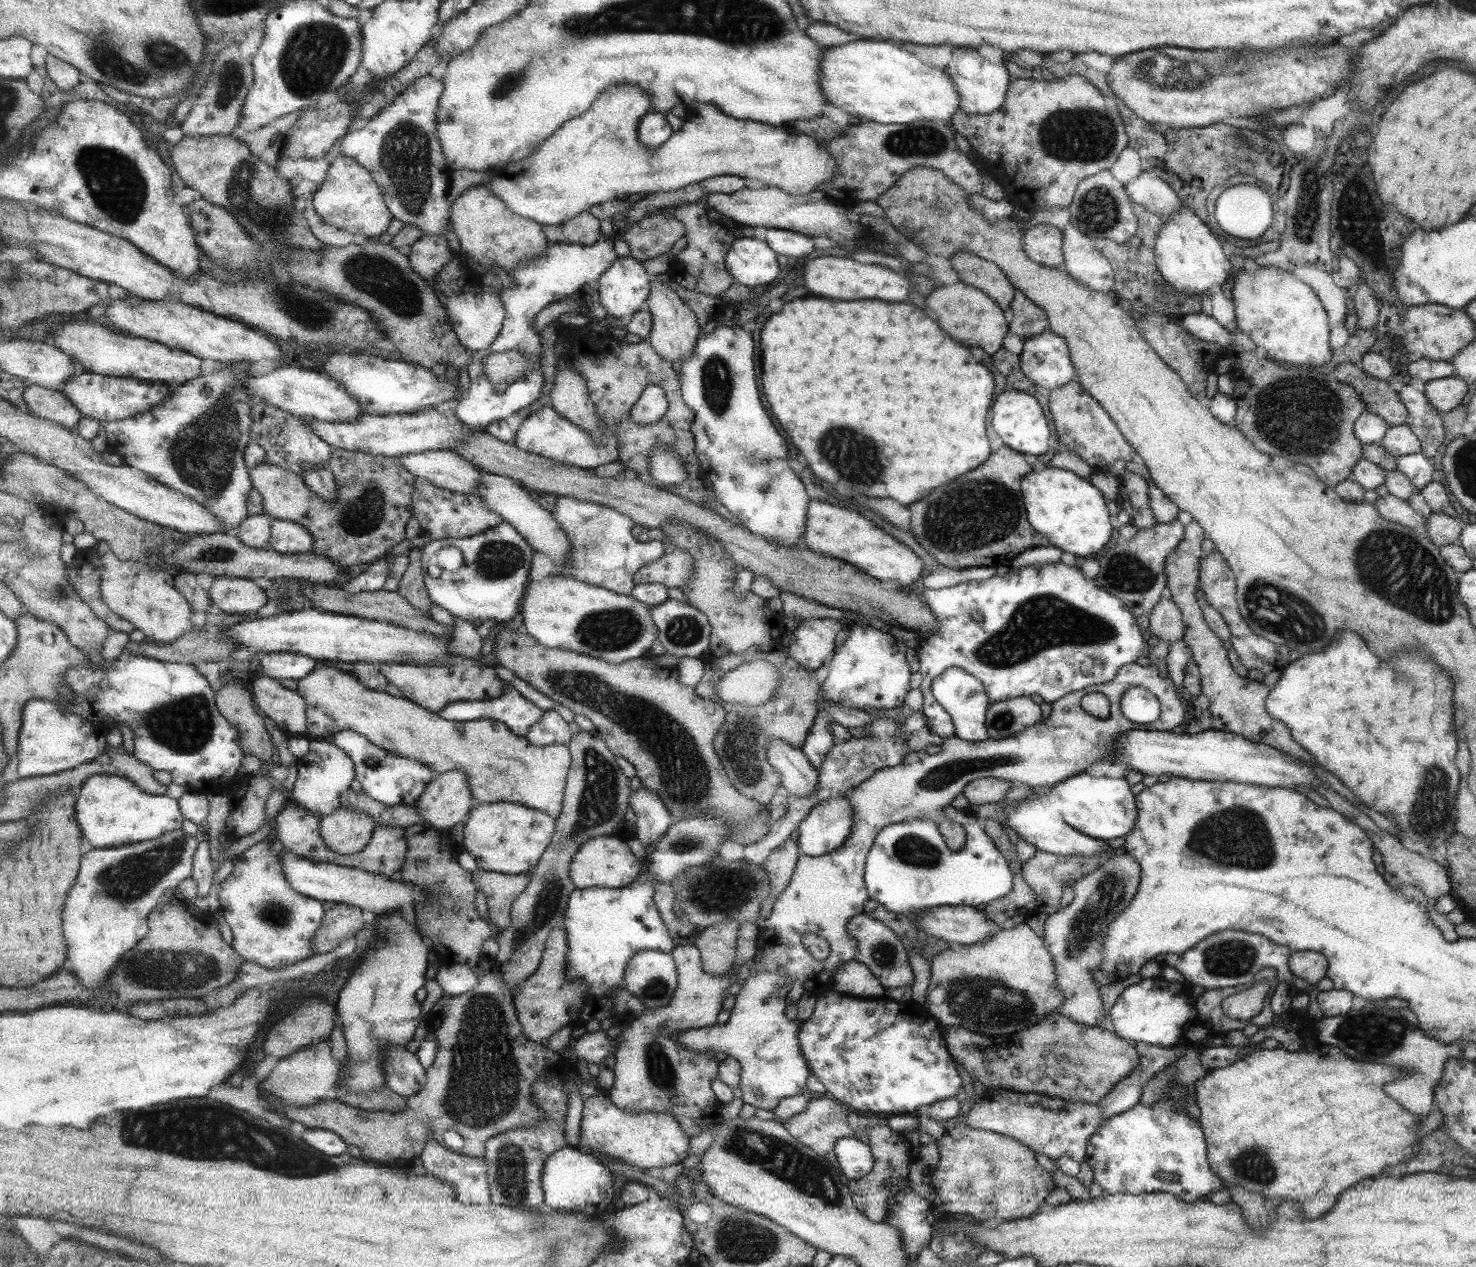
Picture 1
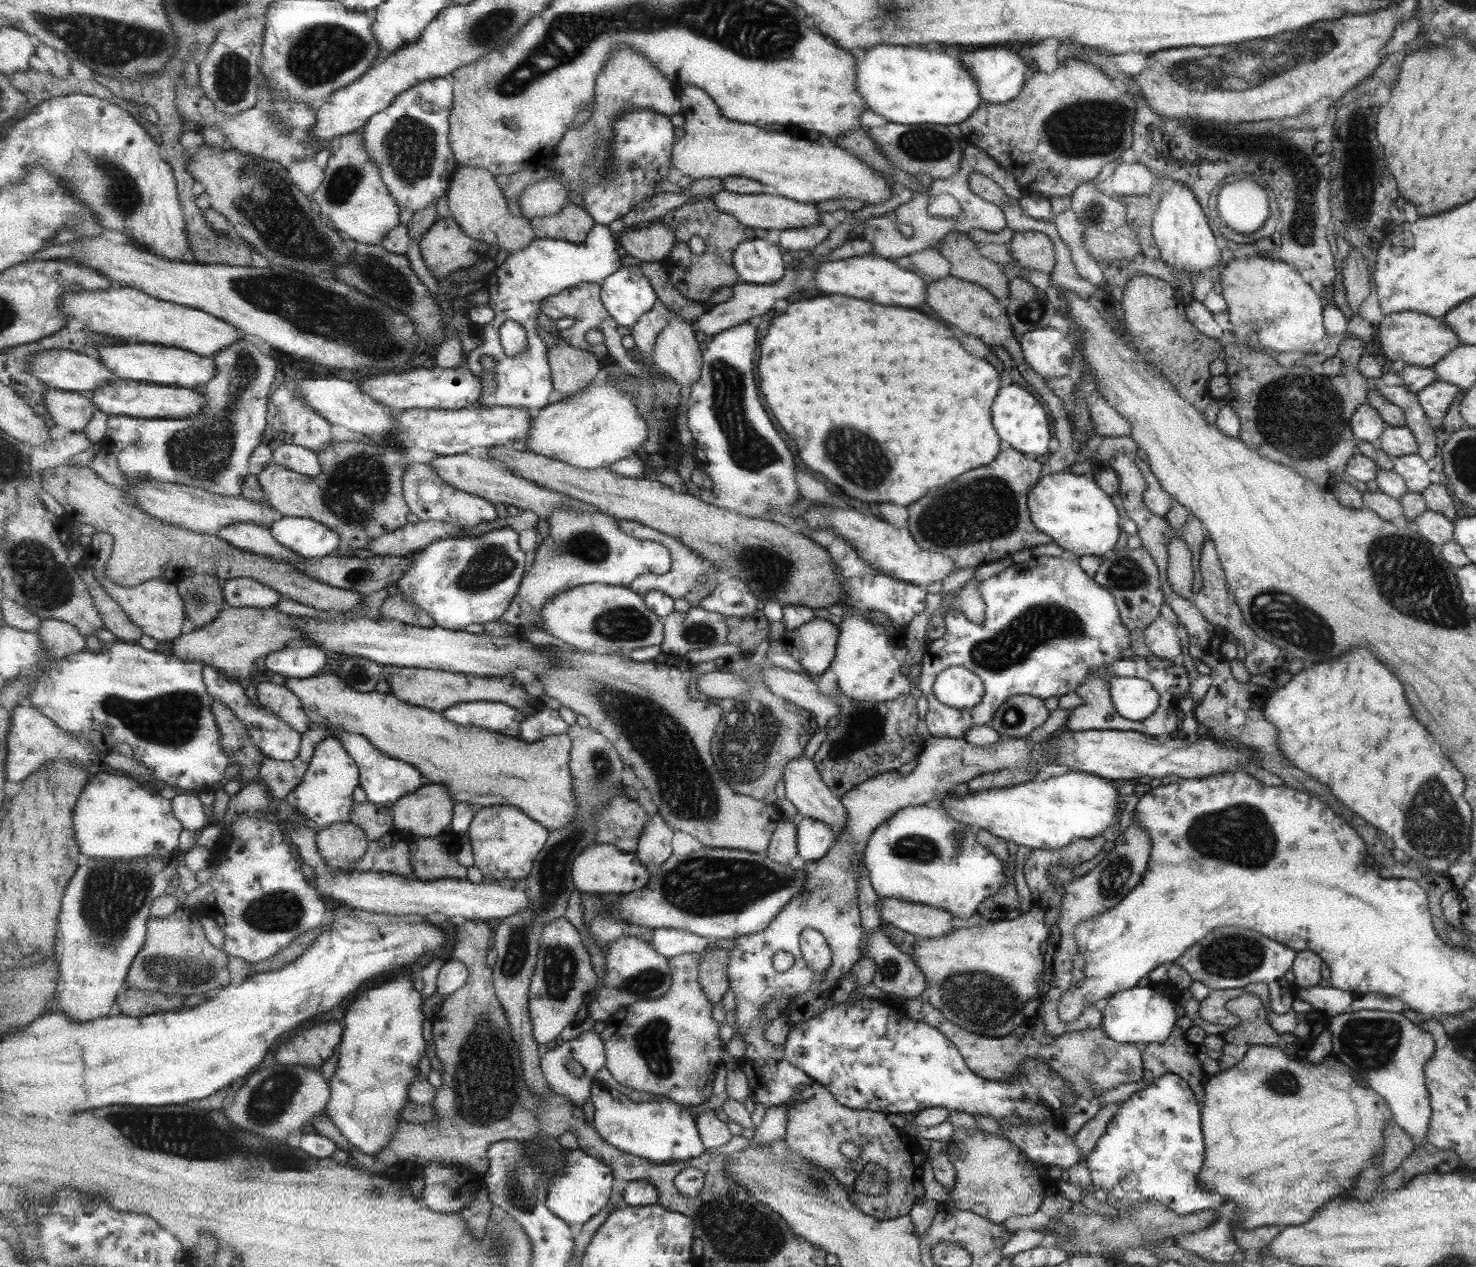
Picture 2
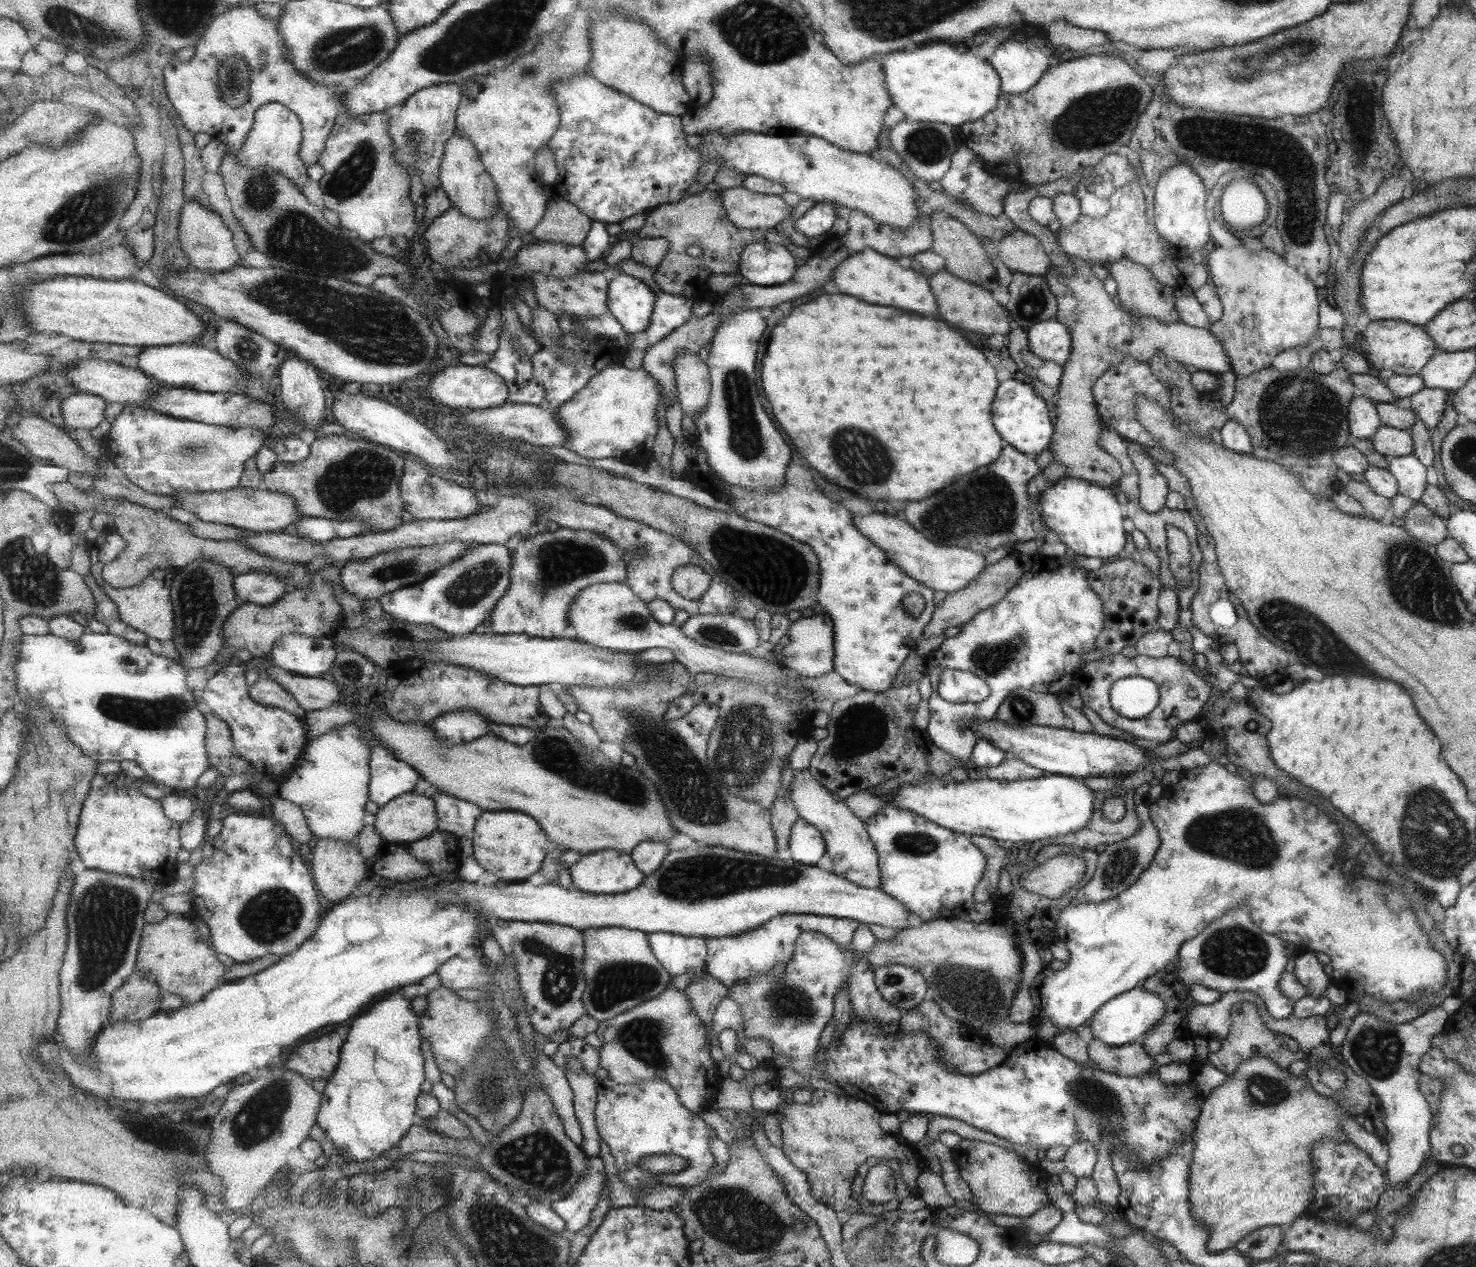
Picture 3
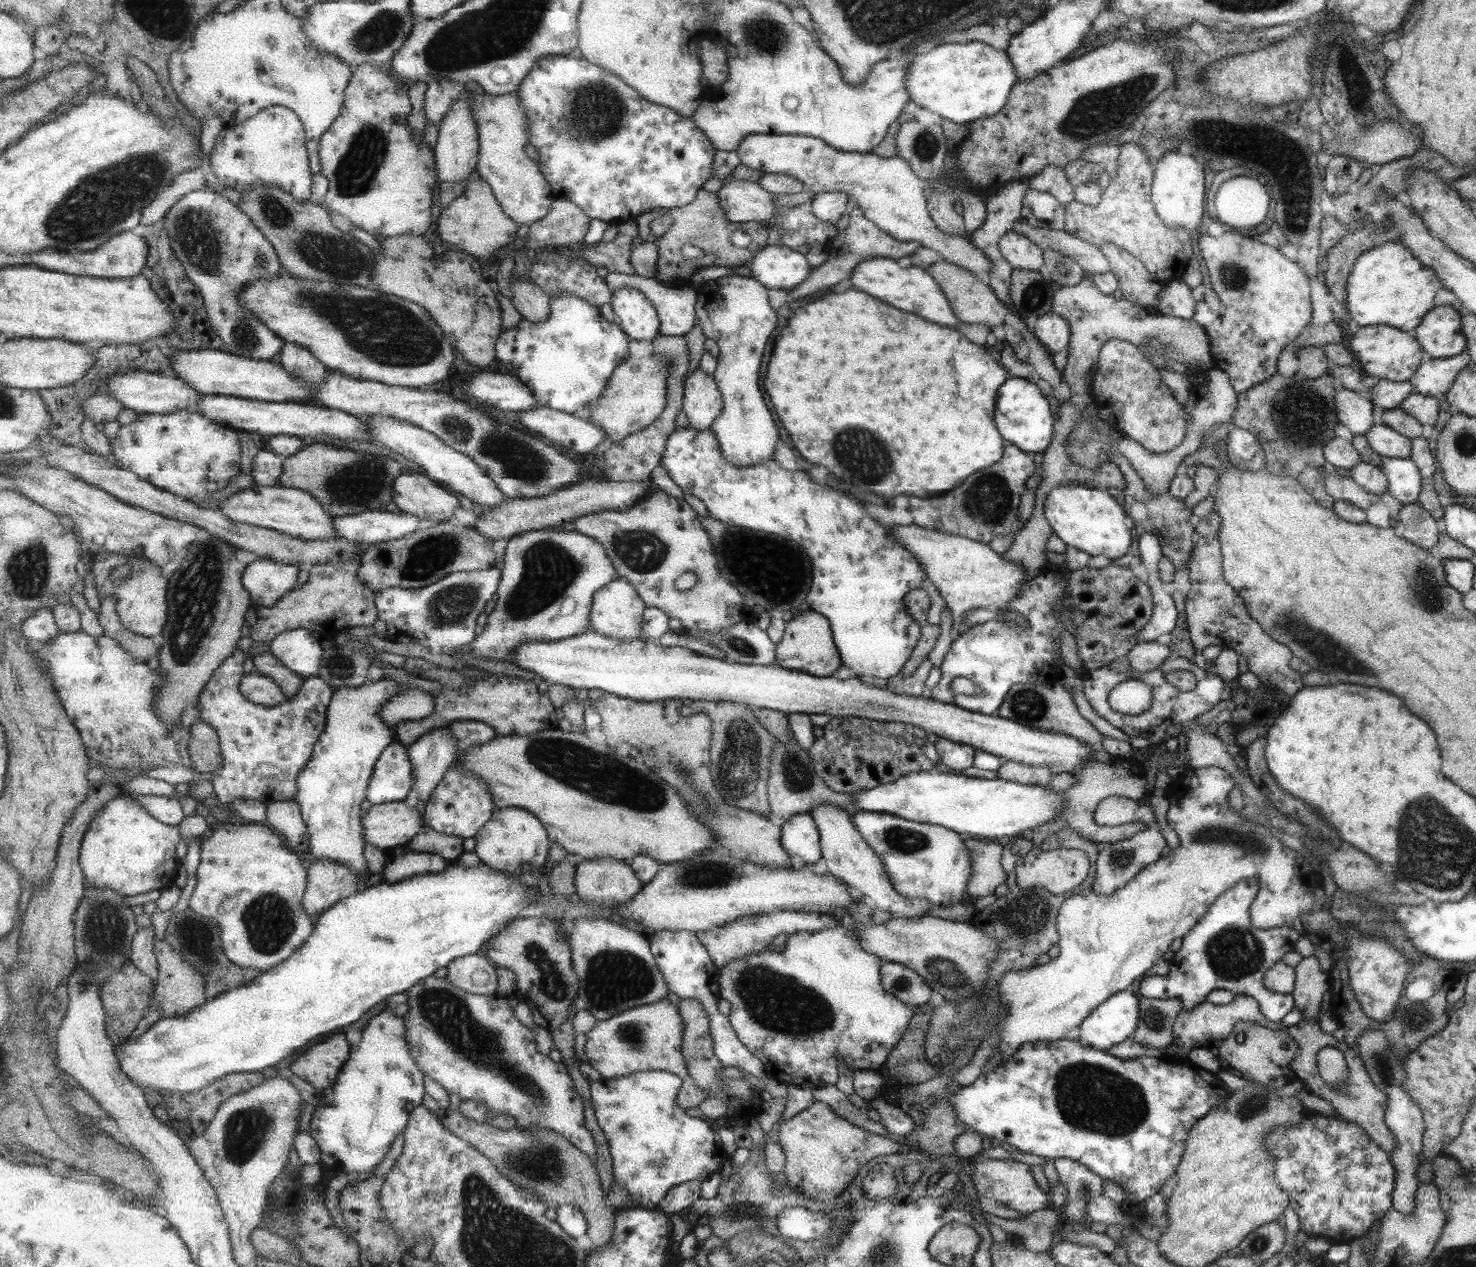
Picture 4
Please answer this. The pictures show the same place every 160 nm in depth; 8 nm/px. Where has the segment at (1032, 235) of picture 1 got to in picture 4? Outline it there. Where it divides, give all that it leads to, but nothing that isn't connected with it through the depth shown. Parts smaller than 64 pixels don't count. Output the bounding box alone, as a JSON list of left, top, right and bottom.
[998,230,1045,271]

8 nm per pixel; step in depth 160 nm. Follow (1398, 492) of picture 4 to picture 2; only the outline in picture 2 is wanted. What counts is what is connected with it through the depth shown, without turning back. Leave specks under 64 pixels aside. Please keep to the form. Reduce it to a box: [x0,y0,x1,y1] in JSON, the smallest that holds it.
[1391,454,1429,493]

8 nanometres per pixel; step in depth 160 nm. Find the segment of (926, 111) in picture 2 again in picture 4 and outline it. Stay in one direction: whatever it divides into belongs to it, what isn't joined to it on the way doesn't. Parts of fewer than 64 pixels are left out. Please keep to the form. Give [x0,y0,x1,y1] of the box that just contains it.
[906,40,1016,124]

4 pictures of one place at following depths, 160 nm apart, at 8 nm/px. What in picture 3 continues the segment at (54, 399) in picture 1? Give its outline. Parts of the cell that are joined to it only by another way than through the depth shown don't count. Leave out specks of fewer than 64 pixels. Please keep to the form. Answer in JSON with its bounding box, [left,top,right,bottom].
[62,392,108,433]

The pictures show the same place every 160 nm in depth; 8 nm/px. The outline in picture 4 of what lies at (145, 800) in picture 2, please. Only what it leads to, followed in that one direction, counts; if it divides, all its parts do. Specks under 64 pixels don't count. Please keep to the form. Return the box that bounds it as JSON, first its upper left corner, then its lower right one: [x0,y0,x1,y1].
[80,788,181,897]

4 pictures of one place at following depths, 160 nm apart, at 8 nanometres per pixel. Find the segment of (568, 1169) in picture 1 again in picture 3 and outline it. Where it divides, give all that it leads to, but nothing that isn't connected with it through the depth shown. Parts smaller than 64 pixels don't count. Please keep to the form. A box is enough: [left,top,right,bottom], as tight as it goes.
[551,1156,606,1235]

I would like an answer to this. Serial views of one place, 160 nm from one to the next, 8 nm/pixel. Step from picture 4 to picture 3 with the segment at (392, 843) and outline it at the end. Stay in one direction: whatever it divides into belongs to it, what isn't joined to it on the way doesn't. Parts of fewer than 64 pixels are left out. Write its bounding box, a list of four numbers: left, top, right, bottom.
[374,793,439,845]

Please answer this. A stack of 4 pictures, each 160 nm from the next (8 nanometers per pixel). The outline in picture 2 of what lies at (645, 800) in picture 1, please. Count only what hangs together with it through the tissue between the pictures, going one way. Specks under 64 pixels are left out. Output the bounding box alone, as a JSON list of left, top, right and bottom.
[635,814,675,866]

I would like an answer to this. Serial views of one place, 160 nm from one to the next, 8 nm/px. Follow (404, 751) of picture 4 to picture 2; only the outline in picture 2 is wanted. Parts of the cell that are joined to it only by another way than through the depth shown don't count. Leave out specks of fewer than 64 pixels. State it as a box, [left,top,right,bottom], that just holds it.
[338,731,424,808]

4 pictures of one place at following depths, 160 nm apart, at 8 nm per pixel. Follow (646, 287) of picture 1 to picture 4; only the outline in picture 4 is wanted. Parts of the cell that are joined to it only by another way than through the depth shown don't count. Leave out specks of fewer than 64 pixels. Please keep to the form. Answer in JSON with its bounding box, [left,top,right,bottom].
[613,287,662,341]

